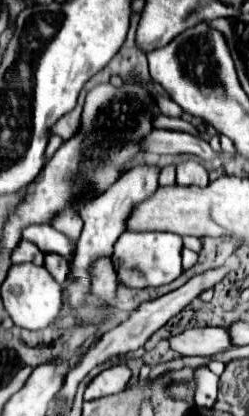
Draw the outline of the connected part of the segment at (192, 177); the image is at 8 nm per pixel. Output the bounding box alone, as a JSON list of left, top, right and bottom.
[177,161,209,187]

